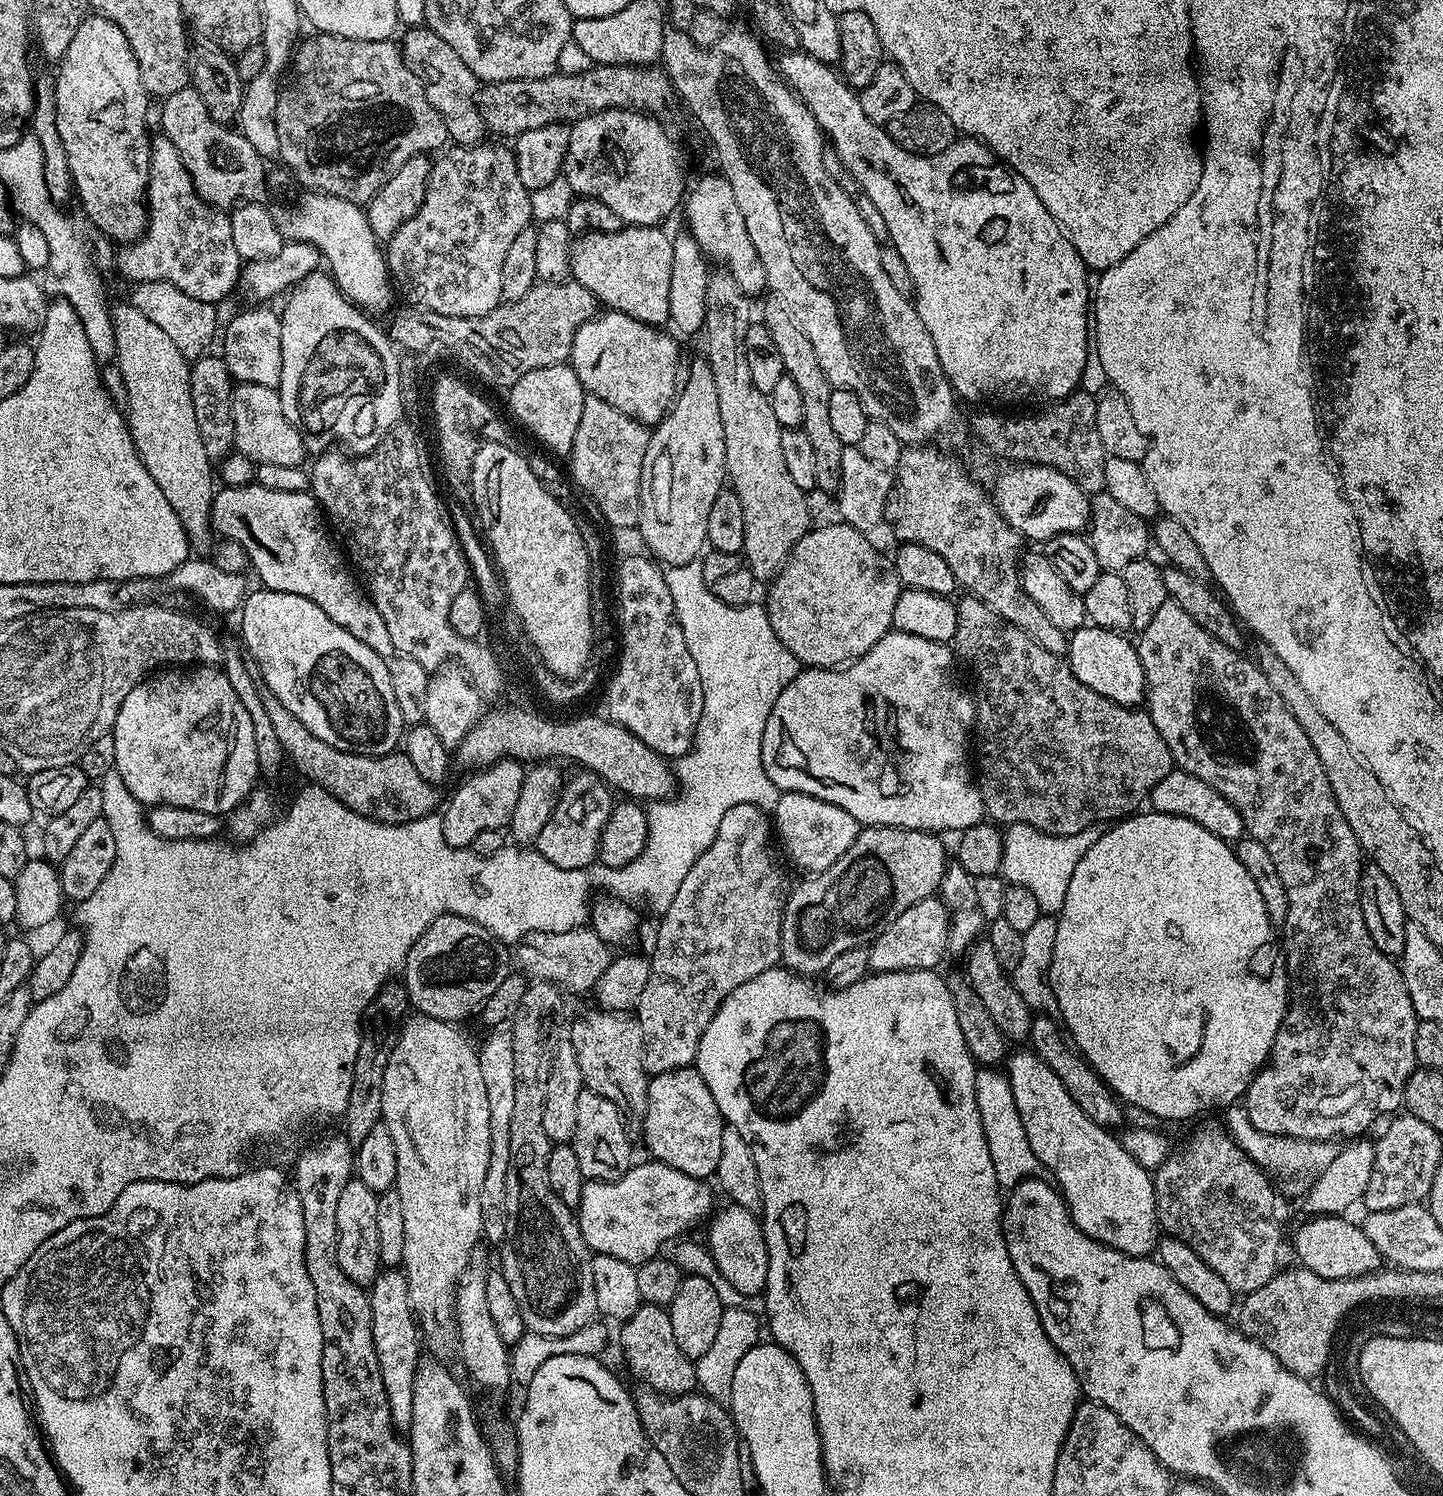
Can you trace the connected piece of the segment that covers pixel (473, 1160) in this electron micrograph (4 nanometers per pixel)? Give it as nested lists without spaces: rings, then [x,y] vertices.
[[[419,1014],[405,1019],[400,1030],[398,1042],[390,1054],[390,1062],[386,1065],[386,1079],[382,1082],[382,1123],[384,1123],[390,1130],[390,1138],[394,1138],[394,1154],[398,1154],[398,1174],[396,1175],[396,1187],[394,1190],[398,1194],[398,1198],[402,1198],[402,1215],[404,1216],[404,1237],[406,1238],[406,1246],[402,1250],[402,1254],[404,1255],[402,1271],[408,1280],[408,1293],[410,1294],[412,1311],[416,1313],[418,1327],[422,1333],[423,1343],[426,1345],[427,1351],[429,1348],[429,1350],[432,1351],[429,1353],[441,1362],[451,1361],[451,1356],[455,1357],[460,1347],[460,1338],[456,1328],[456,1318],[454,1315],[454,1309],[456,1306],[456,1286],[459,1284],[464,1272],[467,1271],[468,1263],[472,1261],[472,1253],[477,1251],[479,1244],[476,1243],[481,1243],[482,1240],[482,1182],[486,1178],[486,1166],[490,1166],[490,1101],[486,1099],[486,1082],[482,1082],[482,1066],[480,1065],[480,1057],[477,1049],[474,1047],[474,1044],[472,1048],[471,1042],[468,1041],[467,1038],[464,1037],[463,1034],[456,1028],[459,1027],[457,1027],[455,1023],[446,1020],[439,1020],[438,1018],[430,1018],[429,1016],[421,1016]]]

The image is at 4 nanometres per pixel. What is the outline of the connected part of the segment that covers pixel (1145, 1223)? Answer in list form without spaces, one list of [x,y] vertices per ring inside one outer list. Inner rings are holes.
[[[1031,1050],[1015,1052],[1006,1060],[1006,1075],[1014,1094],[1014,1106],[1018,1106],[1030,1150],[1034,1150],[1041,1166],[1052,1171],[1051,1179],[1058,1185],[1058,1191],[1063,1196],[1064,1204],[1078,1230],[1127,1256],[1151,1257],[1157,1251],[1158,1241],[1162,1236],[1160,1221],[1156,1215],[1153,1173],[1141,1166],[1125,1150],[1123,1143],[1117,1137],[1116,1140],[1112,1137],[1115,1135],[1109,1129],[1098,1126],[1093,1120],[1086,1118],[1086,1114],[1082,1114],[1074,1098],[1070,1098],[1062,1082],[1058,1082],[1058,1074],[1054,1074],[1054,1070],[1050,1070],[1050,1066],[1042,1062],[1042,1058],[1038,1058]]]

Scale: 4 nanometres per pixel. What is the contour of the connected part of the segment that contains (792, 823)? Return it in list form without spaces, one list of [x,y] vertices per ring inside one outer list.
[[[781,792],[774,809],[774,832],[779,847],[781,844],[788,851],[789,858],[804,874],[815,874],[834,866],[850,850],[860,830],[861,825],[846,810],[801,792]]]

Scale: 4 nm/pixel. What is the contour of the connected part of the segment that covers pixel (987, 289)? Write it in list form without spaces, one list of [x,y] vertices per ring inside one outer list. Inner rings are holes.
[[[788,50],[778,60],[778,71],[785,84],[799,96],[800,101],[814,114],[821,132],[827,143],[836,151],[836,156],[848,167],[848,172],[860,183],[865,197],[876,204],[888,231],[891,247],[902,254],[906,267],[910,269],[910,278],[914,289],[916,313],[922,318],[930,338],[934,342],[934,350],[938,350],[938,362],[942,362],[942,371],[952,383],[952,391],[963,400],[1001,400],[1004,404],[1028,404],[1031,400],[1040,402],[1055,402],[1064,400],[1080,387],[1082,370],[1086,366],[1086,358],[1090,355],[1090,280],[1089,269],[1085,268],[1078,250],[1068,243],[1063,228],[1046,210],[1042,198],[1013,168],[1008,167],[983,140],[975,138],[957,138],[946,150],[938,156],[919,156],[913,152],[902,150],[895,144],[881,125],[866,118],[866,110],[862,110],[859,95],[849,88],[843,75],[833,65],[818,62],[818,58],[809,56],[803,50]]]

